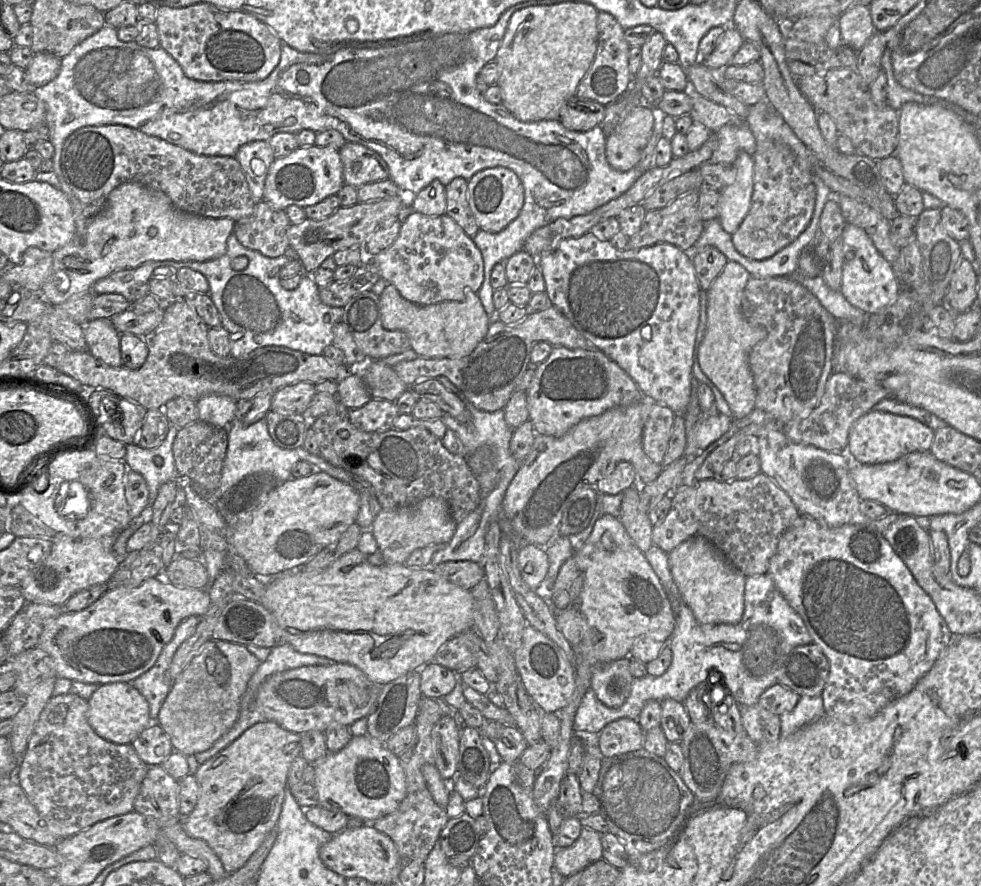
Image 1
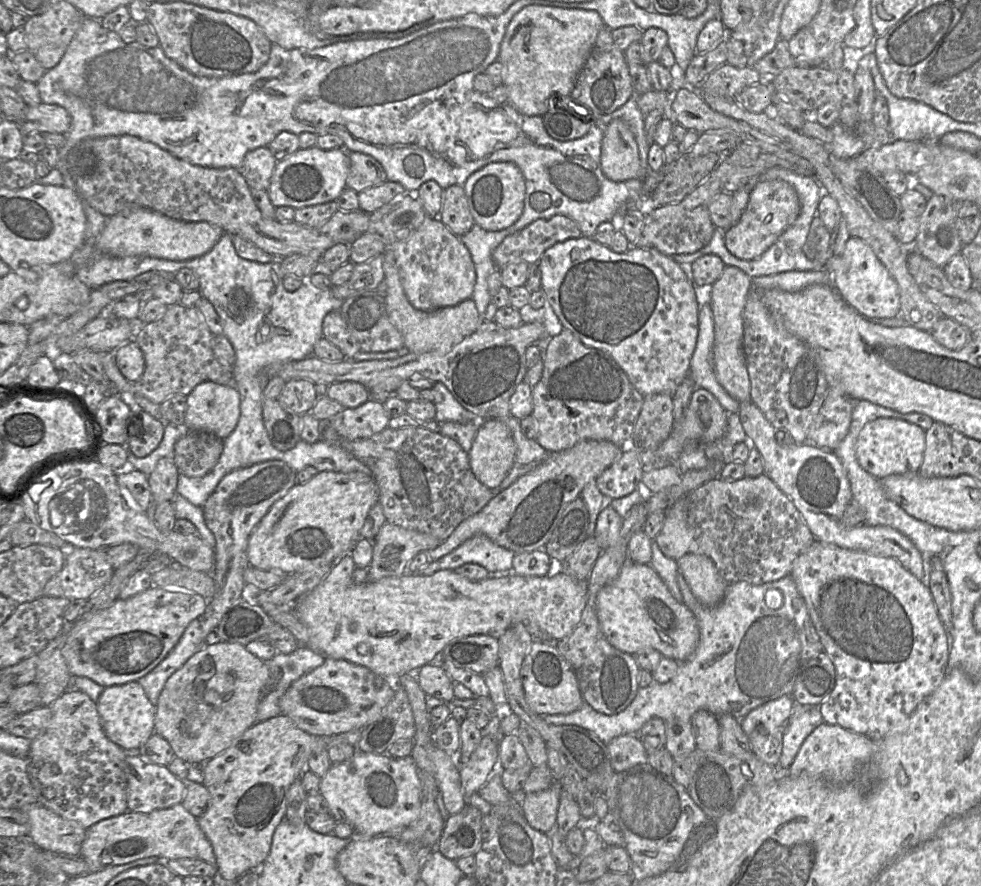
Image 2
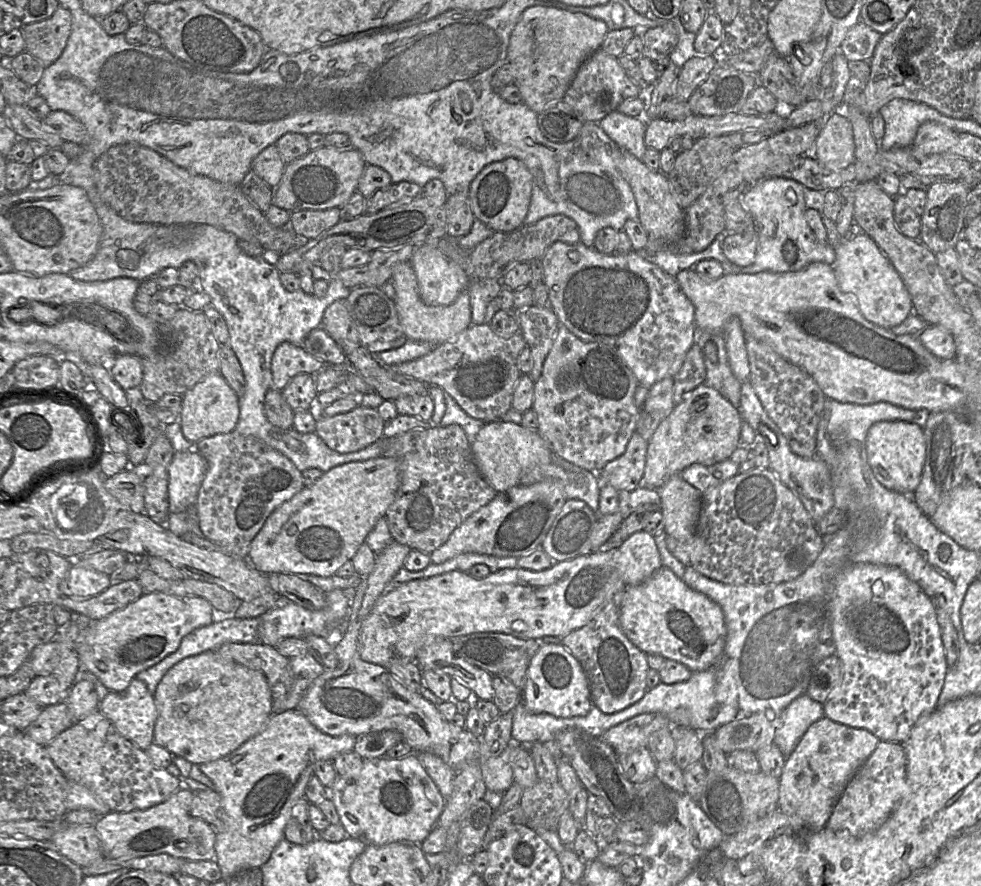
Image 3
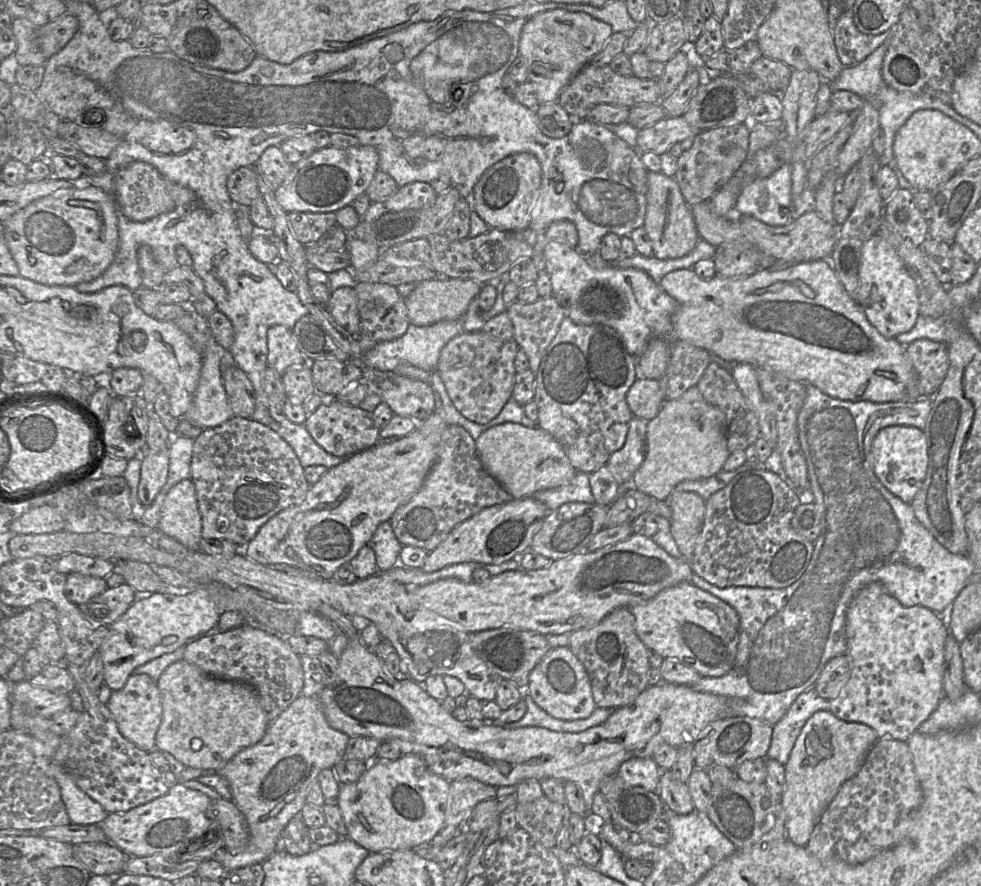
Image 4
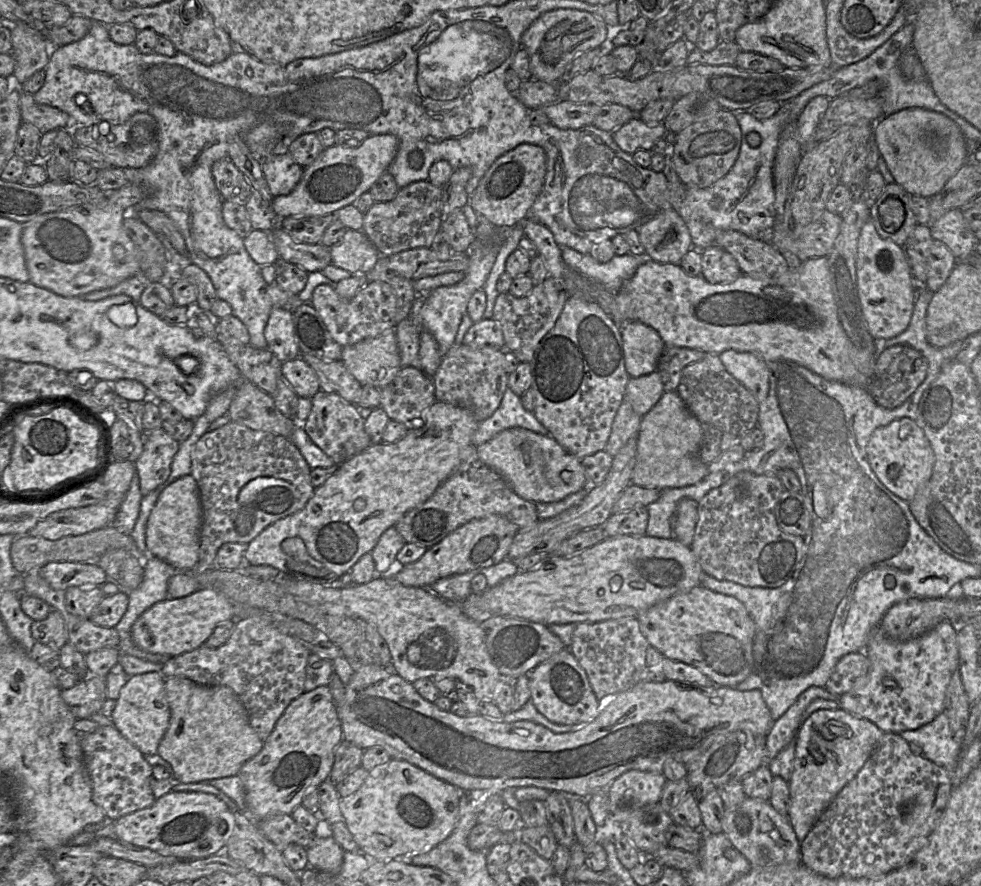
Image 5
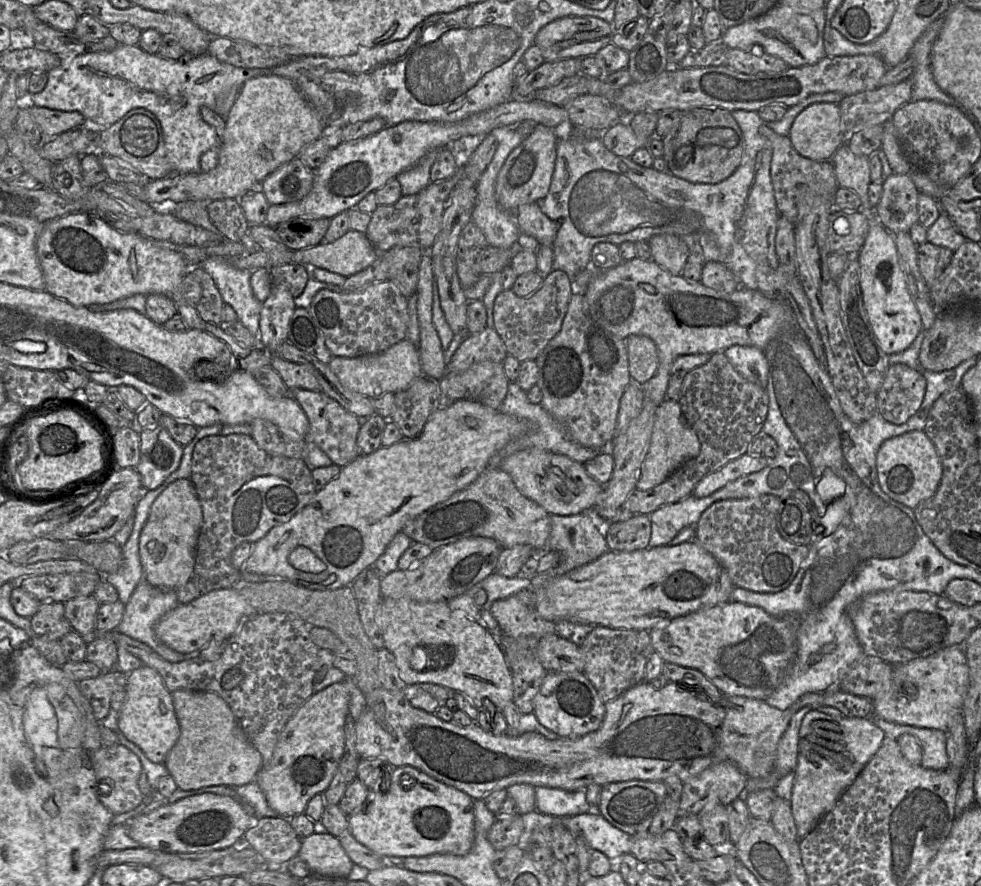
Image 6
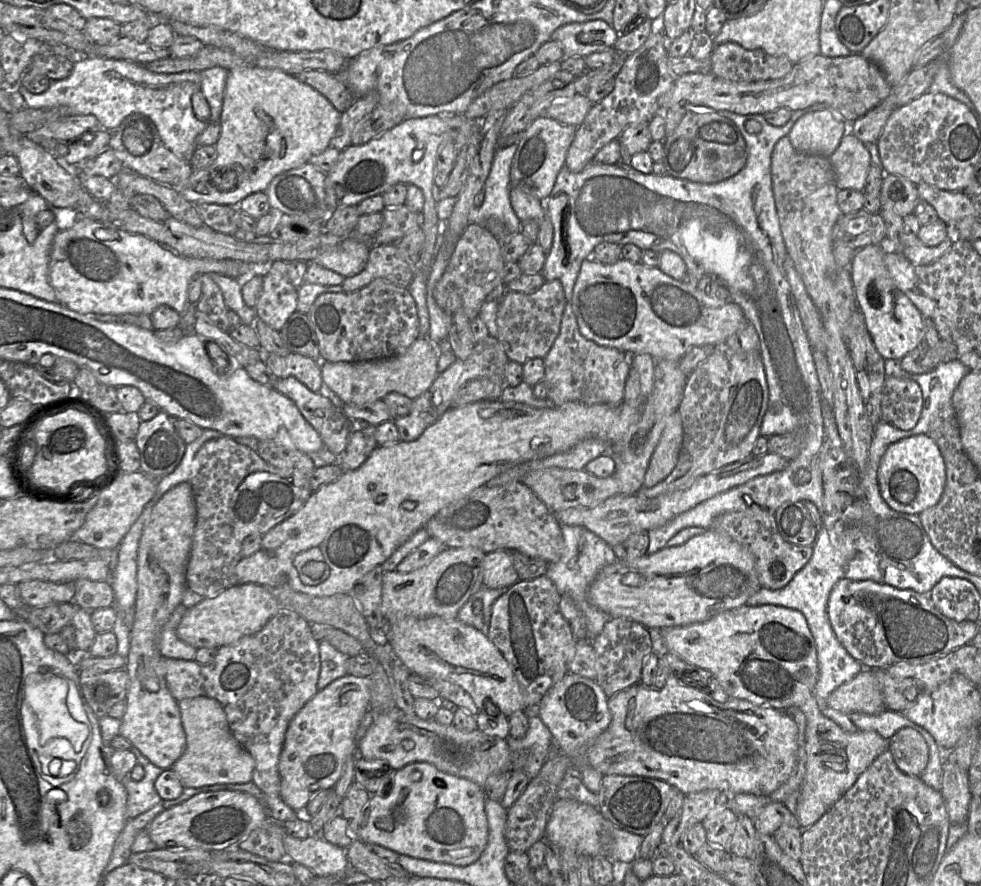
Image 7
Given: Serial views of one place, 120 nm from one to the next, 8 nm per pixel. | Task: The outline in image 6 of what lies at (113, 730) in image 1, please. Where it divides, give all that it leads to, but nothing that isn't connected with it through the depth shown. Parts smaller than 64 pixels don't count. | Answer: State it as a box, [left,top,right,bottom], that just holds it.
[118,664,181,764]

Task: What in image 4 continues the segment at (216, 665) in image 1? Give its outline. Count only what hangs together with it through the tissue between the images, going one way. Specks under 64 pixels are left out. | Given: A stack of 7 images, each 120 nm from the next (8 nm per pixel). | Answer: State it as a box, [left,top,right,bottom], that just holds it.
[156,659,269,772]

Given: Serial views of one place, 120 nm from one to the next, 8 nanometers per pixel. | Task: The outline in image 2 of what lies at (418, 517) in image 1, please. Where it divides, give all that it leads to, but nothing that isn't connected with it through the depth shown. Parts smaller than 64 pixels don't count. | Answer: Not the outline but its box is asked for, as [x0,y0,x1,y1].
[369,522,441,582]

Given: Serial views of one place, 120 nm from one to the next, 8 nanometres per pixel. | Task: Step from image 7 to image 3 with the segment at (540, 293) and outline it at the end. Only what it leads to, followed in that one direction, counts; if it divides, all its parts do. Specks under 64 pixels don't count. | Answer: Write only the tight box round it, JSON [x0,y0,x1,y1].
[517,304,559,382]

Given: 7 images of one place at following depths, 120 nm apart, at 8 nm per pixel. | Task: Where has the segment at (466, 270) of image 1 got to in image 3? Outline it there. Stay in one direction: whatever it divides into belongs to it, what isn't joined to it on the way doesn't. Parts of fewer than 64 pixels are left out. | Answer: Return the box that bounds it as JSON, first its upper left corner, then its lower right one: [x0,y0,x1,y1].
[411,241,470,306]

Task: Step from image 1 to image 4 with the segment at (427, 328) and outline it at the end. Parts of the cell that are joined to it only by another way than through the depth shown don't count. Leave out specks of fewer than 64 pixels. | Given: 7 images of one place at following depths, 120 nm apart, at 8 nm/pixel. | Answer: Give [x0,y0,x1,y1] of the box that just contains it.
[405,279,484,326]

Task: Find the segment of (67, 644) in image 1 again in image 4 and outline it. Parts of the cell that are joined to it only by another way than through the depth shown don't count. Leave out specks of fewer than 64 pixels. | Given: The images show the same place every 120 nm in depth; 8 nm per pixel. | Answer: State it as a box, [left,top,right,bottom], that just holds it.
[98,588,220,691]

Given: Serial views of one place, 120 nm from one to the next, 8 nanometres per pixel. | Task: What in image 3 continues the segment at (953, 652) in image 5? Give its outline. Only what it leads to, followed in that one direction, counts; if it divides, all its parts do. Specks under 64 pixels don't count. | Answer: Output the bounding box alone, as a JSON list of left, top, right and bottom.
[823,564,947,744]

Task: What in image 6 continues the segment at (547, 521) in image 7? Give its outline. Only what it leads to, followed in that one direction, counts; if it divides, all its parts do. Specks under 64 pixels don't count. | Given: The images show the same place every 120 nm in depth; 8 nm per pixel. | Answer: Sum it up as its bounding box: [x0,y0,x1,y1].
[402,467,550,551]

